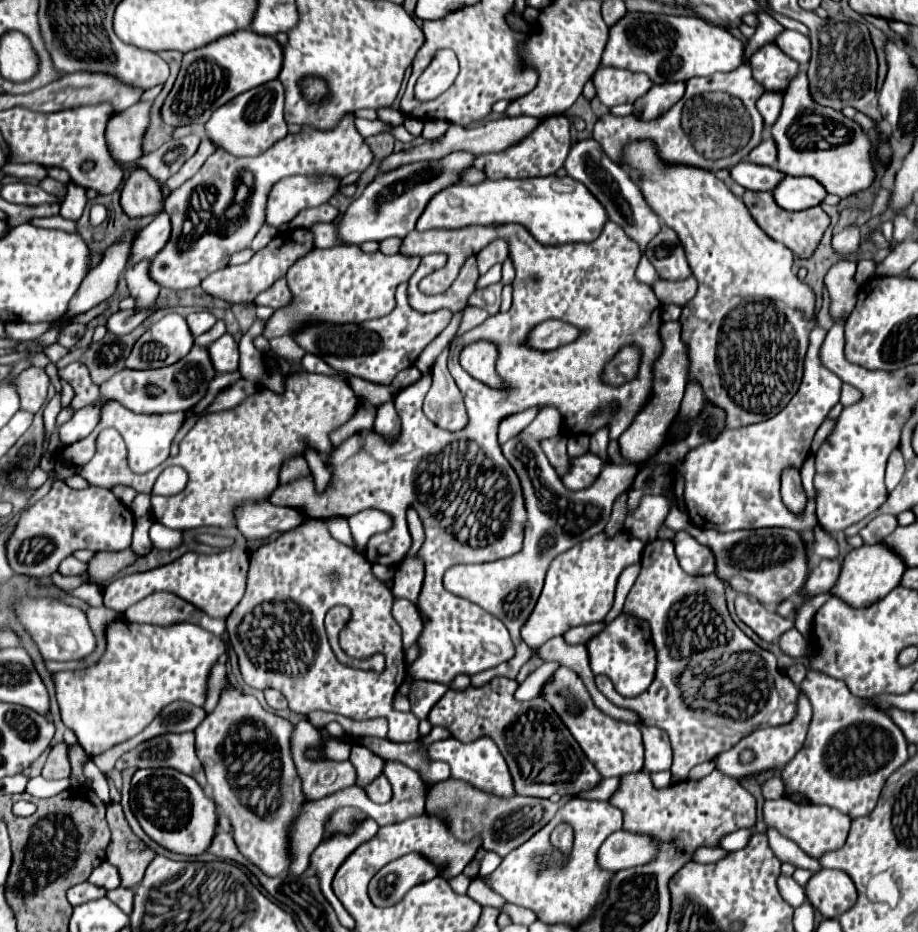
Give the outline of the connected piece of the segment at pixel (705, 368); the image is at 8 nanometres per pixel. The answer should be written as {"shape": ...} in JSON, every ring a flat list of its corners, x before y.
{"shape":[[651,139,627,143,623,147,621,159,625,171,639,173,637,185,647,205,659,215,659,219,665,225,677,231,685,247,693,275,699,281,697,295,681,307,679,317,679,323,683,327,681,337,689,345,689,377,695,377,701,383,707,401,727,411,727,427,739,429,751,423,759,423,763,419,771,419,791,401,791,387,795,395,801,383,803,359,809,345,809,331,815,327,815,293,809,285,797,279,793,271,793,253,785,245,771,241,757,227,745,203,739,197,735,197,727,189,727,185,715,177,713,171,693,165,663,163]]}

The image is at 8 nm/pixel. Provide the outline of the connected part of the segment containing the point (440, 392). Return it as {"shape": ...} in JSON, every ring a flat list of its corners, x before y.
{"shape":[[447,349,433,365,433,385,425,397,423,411,431,411,431,421,449,431,461,431,467,427,467,411,463,397,447,371]]}

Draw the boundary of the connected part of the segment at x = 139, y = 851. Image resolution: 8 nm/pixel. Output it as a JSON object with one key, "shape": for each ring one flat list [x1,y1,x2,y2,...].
{"shape":[[119,803,107,805,107,823,111,829,111,843,107,847,107,861,119,869,121,887,133,889,145,875,147,863,155,859,149,849,129,827]]}

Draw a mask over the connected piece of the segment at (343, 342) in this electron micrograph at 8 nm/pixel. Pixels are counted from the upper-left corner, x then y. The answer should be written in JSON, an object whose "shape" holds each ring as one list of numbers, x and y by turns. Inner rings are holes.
{"shape":[[401,283,397,287,397,307,389,315,365,321,361,325,311,325,295,335,295,339,307,353,321,357,337,371,345,371,371,383,389,385,399,371,411,367,411,363,417,361,421,351,449,325,449,321,451,311,447,309,433,313,415,311,407,303,407,283]]}

